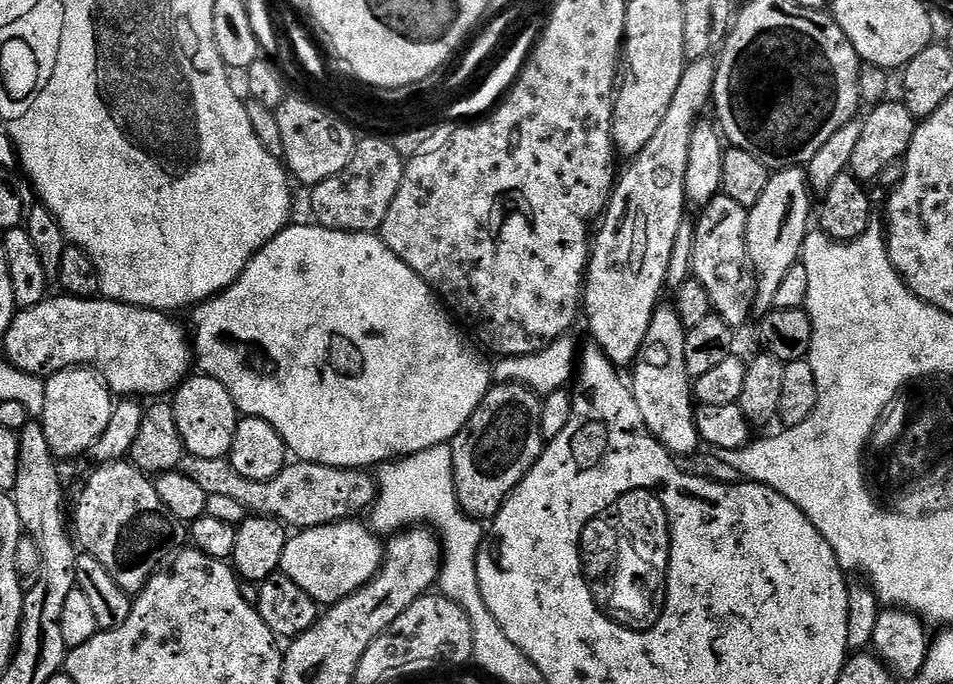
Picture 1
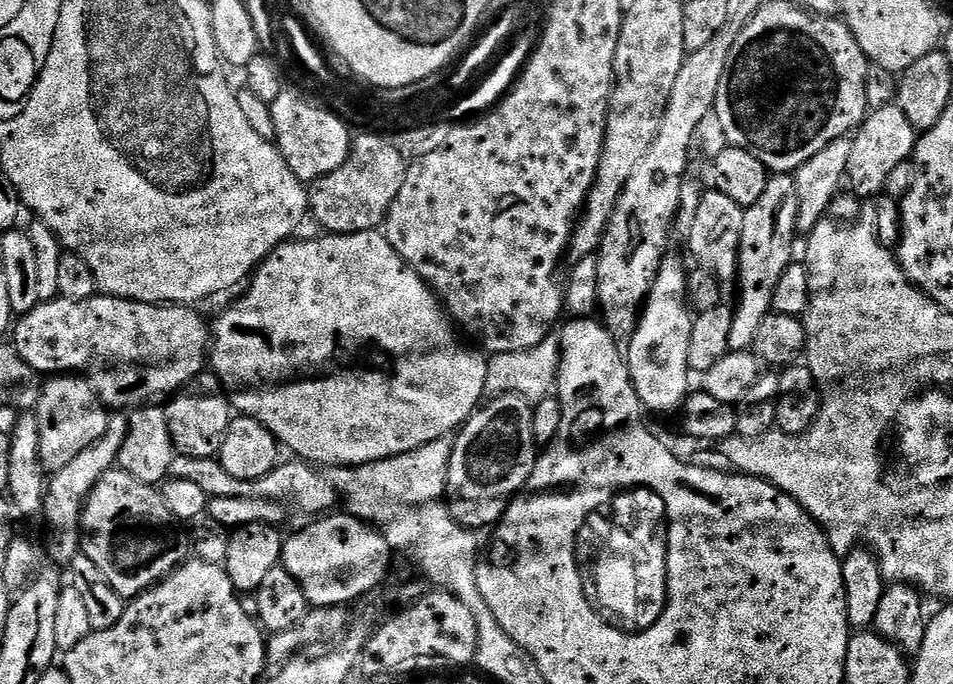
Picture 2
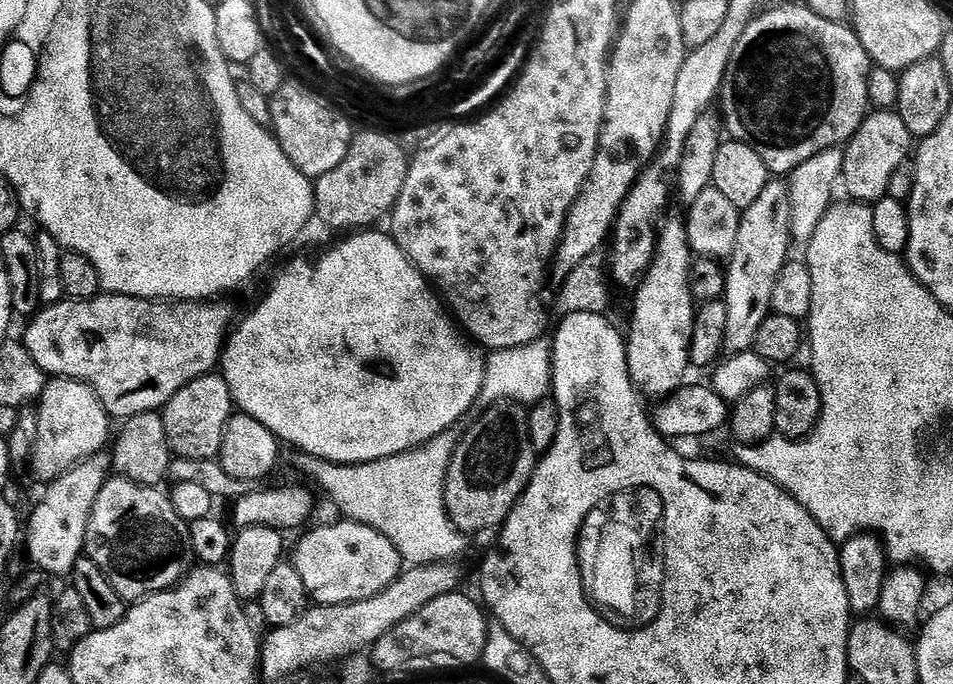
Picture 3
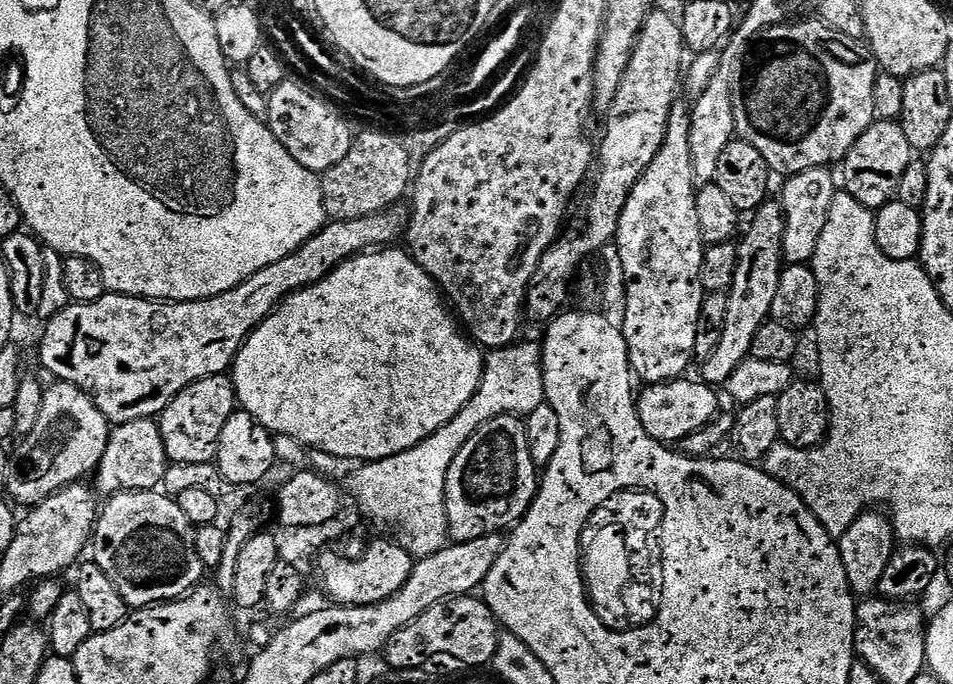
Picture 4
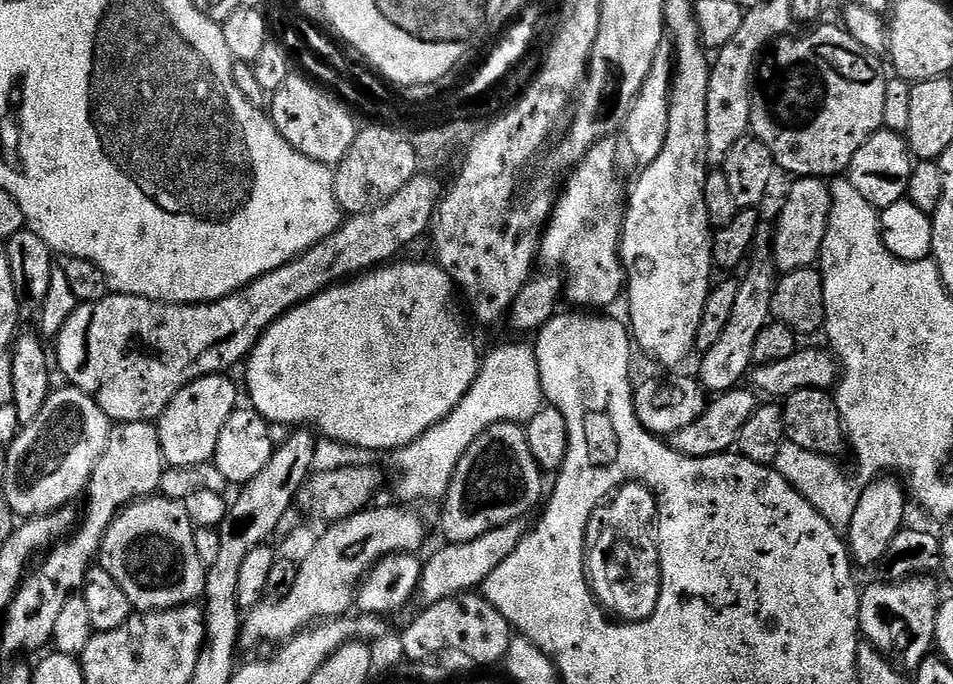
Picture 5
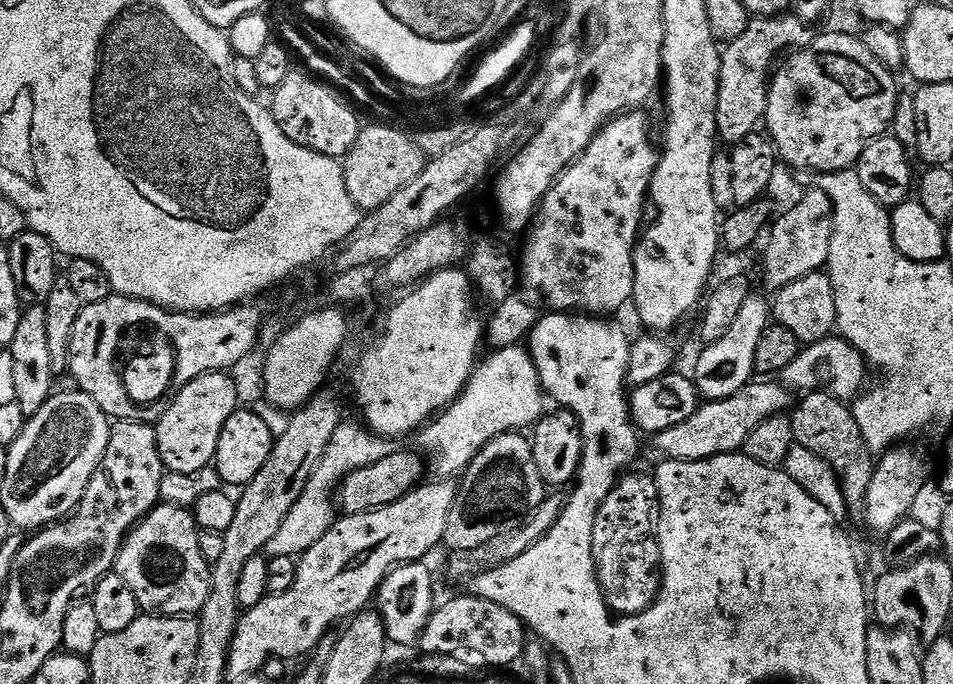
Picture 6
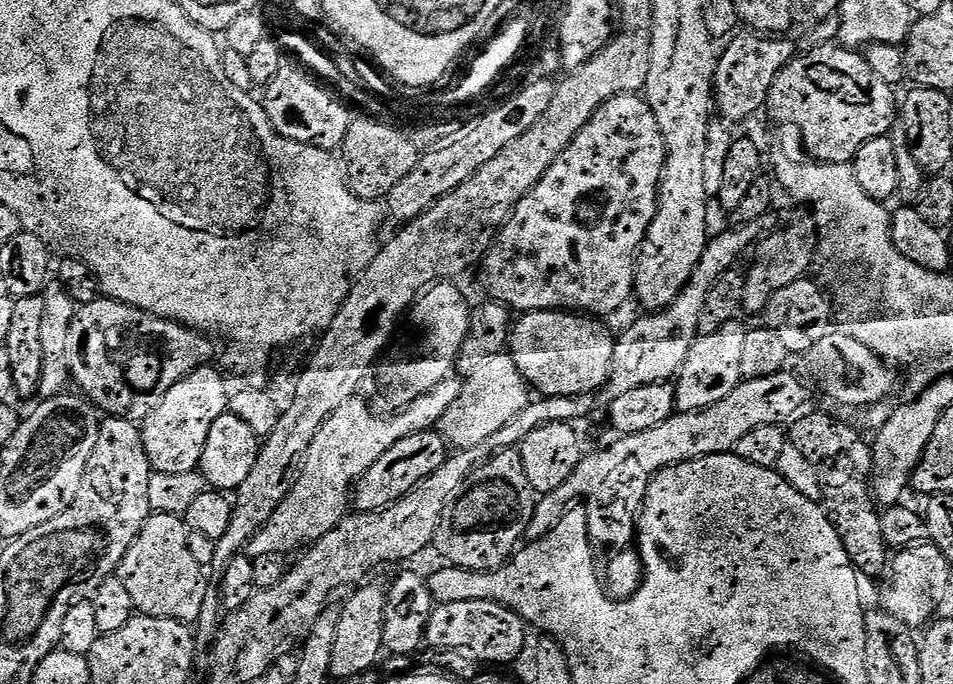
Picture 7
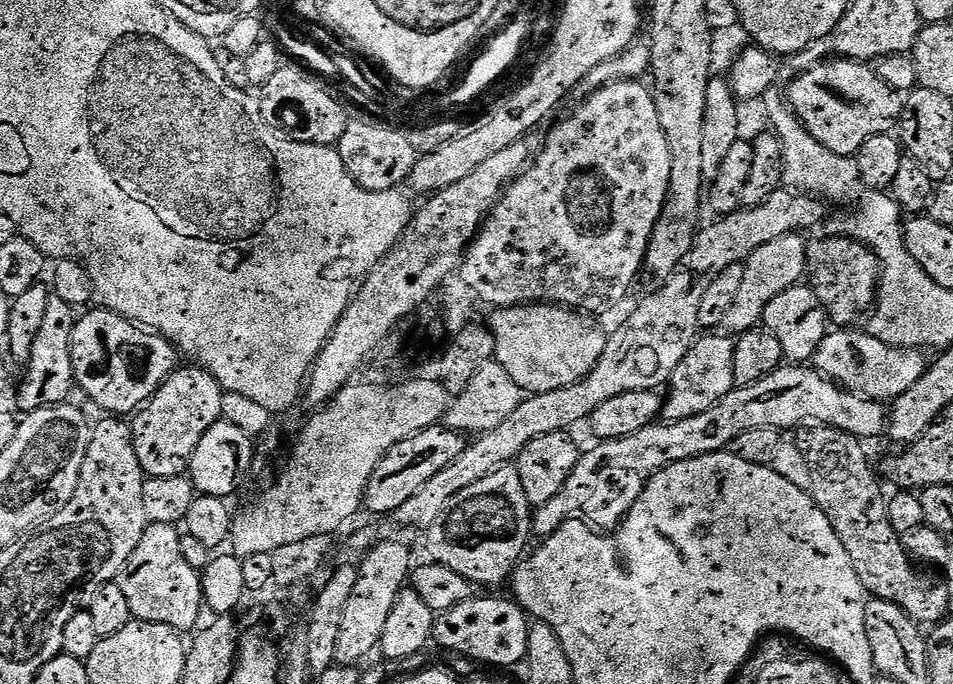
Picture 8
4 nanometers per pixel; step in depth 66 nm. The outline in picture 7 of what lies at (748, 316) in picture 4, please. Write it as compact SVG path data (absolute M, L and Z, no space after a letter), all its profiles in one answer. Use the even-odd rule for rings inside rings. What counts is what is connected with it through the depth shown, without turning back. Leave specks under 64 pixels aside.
M729 322L722 325L716 332L701 335L696 340L674 384L676 389L676 403L683 411L701 412L703 408L714 406L718 402L722 402L722 398L726 398L726 394L733 392L742 383L744 380L744 375L742 374L742 350L746 347L747 337L748 332L746 328L740 325L740 322Z

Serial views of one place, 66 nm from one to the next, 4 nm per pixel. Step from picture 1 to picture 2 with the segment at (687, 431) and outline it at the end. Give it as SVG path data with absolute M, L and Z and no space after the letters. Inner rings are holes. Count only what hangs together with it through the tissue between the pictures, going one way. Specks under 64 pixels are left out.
M665 255L664 260L660 263L659 274L648 292L645 306L637 321L636 330L629 339L630 346L626 348L626 359L632 384L635 386L641 403L651 413L652 411L662 414L674 411L677 413L683 407L691 389L690 378L692 378L692 374L689 366L689 350L694 314L688 298L688 268L684 266L680 257L672 255Z

